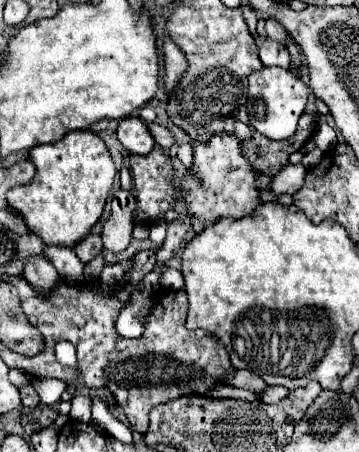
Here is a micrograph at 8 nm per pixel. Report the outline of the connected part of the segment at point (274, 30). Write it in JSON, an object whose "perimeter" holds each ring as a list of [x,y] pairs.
{"perimeter":[[[268,18],[268,20],[266,20],[266,32],[268,32],[268,36],[270,36],[272,40],[286,44],[288,32],[286,32],[286,30],[284,30],[284,26],[280,26],[276,20],[272,20],[272,18]]]}

